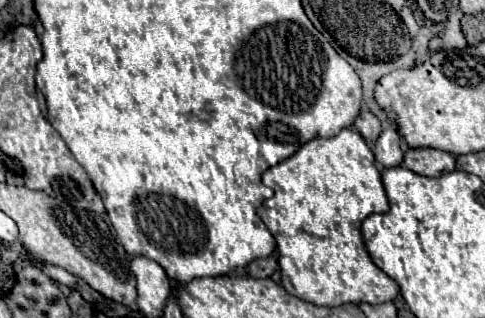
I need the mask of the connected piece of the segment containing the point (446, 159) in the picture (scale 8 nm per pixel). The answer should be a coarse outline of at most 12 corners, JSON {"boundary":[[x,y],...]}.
{"boundary":[[433,148],[405,152],[403,166],[421,176],[457,168],[455,156]]}

